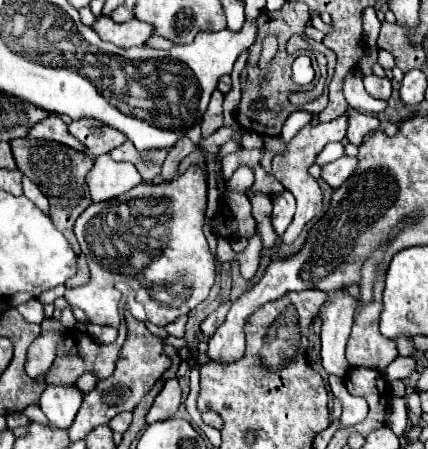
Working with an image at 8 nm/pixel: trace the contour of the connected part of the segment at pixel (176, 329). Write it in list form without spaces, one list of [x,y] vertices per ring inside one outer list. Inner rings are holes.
[[[182,315],[174,322],[168,324],[165,328],[168,331],[169,335],[175,336],[177,338],[184,337],[187,320],[188,315]]]

